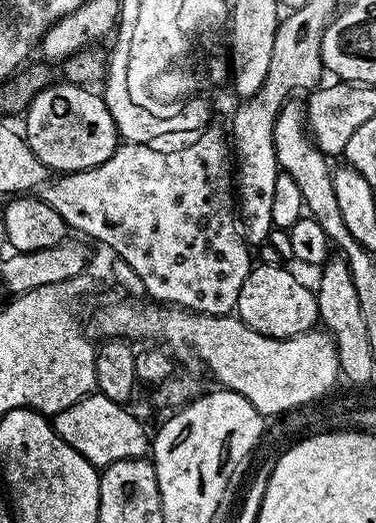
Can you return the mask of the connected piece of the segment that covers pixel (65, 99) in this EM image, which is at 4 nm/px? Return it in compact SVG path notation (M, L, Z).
M67 82L59 83L53 88L51 86L41 88L39 94L28 103L26 115L23 117L25 120L22 132L29 146L34 150L34 154L38 154L38 158L42 158L42 162L48 169L55 170L60 174L81 172L106 162L106 158L110 158L110 154L114 154L114 150L118 146L118 133L116 123L106 106L103 95L88 86Z

